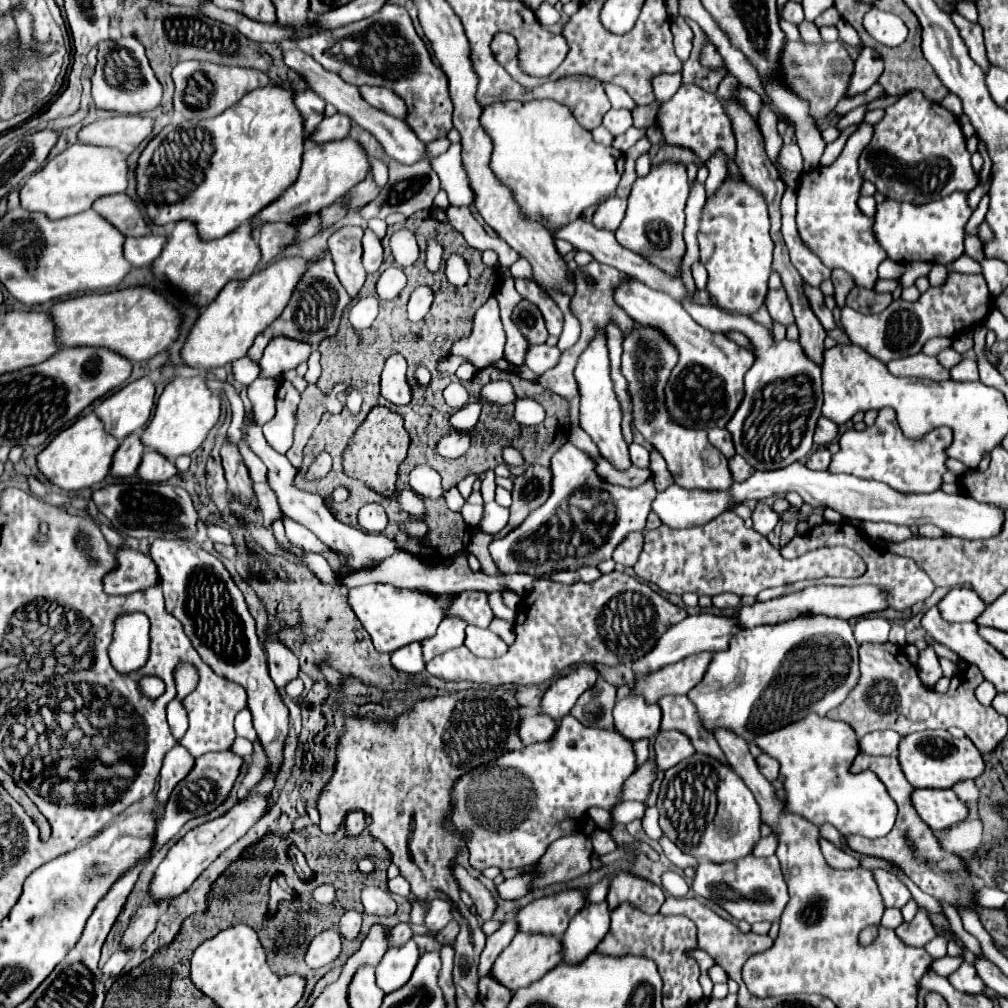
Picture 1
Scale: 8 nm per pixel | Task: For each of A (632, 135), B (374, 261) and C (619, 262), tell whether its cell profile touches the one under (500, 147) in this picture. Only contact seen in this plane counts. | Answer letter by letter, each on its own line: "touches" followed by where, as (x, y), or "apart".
A: touches (617, 149)
B: apart
C: touches (566, 224)

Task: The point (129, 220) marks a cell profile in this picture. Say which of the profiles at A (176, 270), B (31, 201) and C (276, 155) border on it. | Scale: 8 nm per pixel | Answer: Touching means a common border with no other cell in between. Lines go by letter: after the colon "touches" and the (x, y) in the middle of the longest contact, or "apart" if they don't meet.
A: apart
B: touches (107, 194)
C: touches (145, 215)

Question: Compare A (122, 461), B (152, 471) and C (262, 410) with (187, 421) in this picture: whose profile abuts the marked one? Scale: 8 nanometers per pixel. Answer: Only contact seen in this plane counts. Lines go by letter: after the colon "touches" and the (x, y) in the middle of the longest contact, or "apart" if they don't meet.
A: touches (142, 442)
B: touches (161, 454)
C: apart

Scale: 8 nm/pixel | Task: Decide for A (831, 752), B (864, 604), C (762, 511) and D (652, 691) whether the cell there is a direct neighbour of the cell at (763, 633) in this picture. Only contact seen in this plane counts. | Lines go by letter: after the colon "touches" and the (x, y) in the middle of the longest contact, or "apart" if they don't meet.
A: touches (789, 724)
B: touches (795, 618)
C: apart
D: touches (704, 674)

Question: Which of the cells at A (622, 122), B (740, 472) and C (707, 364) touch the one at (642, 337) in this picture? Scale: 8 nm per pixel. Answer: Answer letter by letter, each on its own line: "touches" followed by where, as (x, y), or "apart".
A: apart
B: touches (730, 471)
C: touches (669, 376)

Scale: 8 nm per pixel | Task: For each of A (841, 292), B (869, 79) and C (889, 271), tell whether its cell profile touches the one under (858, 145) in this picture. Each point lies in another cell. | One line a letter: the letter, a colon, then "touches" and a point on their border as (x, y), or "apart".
A: touches (847, 272)
B: apart
C: touches (878, 267)

